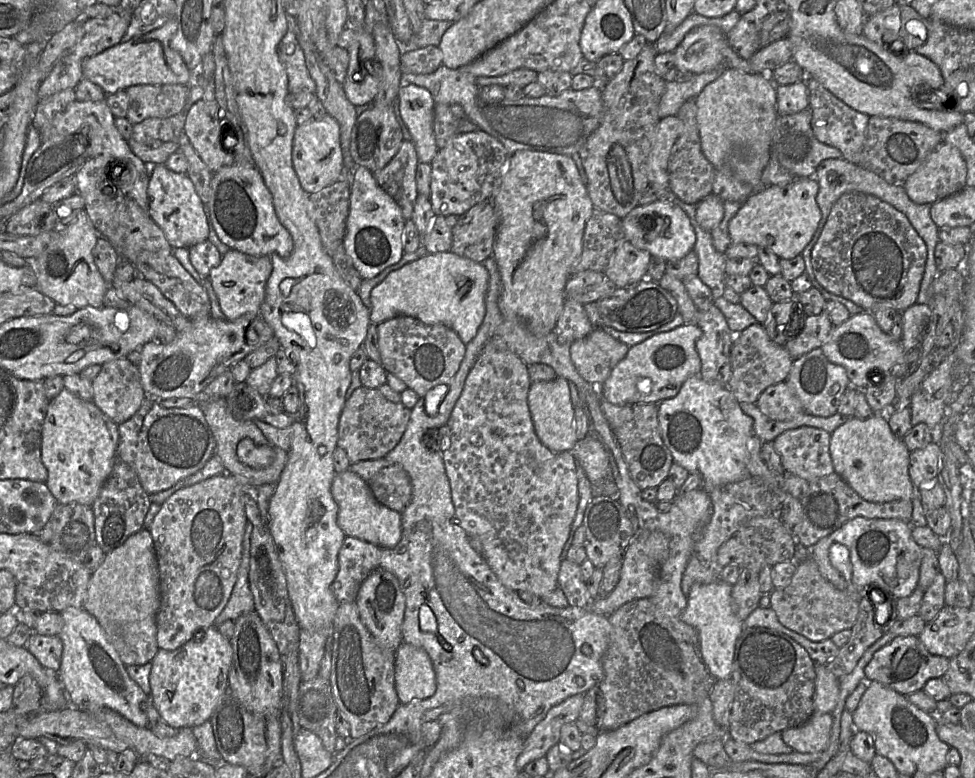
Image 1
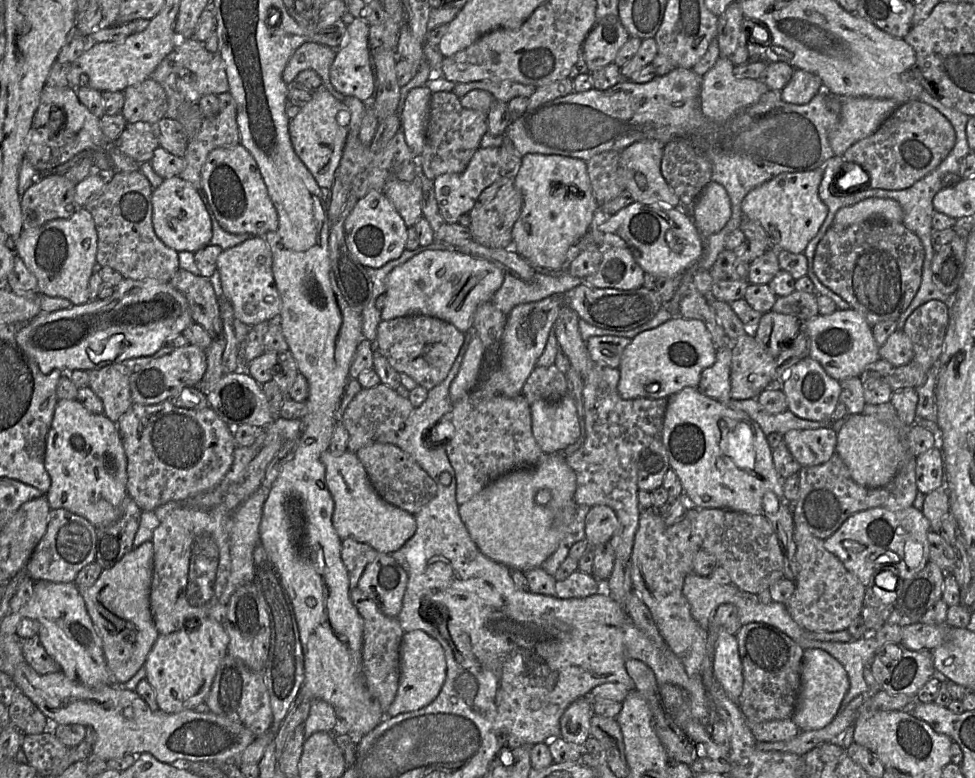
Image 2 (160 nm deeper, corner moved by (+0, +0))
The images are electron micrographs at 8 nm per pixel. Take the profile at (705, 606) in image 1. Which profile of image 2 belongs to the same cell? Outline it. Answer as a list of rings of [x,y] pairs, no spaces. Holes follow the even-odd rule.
[[[720,631],[715,644],[713,672],[727,695],[737,704],[743,689],[741,658],[736,635]]]

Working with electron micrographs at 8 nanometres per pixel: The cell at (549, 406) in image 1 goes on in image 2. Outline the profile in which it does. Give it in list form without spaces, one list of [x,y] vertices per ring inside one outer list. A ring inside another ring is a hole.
[[[569,394],[556,401],[530,404],[532,434],[544,453],[562,453],[580,435],[575,404]]]

